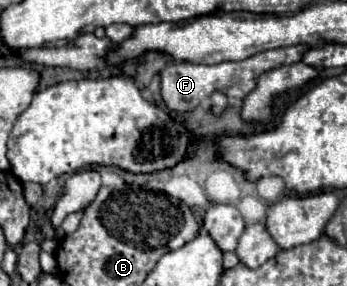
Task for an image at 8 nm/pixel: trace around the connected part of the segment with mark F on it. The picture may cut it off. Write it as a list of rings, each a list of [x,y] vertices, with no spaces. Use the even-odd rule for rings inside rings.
[[[291,45],[291,47],[281,47],[281,49],[271,49],[257,53],[253,57],[247,57],[243,61],[221,61],[215,65],[203,65],[203,63],[175,63],[167,65],[161,71],[161,95],[171,111],[191,111],[195,109],[205,97],[209,97],[213,91],[223,91],[227,95],[233,95],[237,99],[247,97],[255,85],[257,77],[269,69],[277,69],[281,65],[293,65],[299,63],[305,55],[309,45]]]

